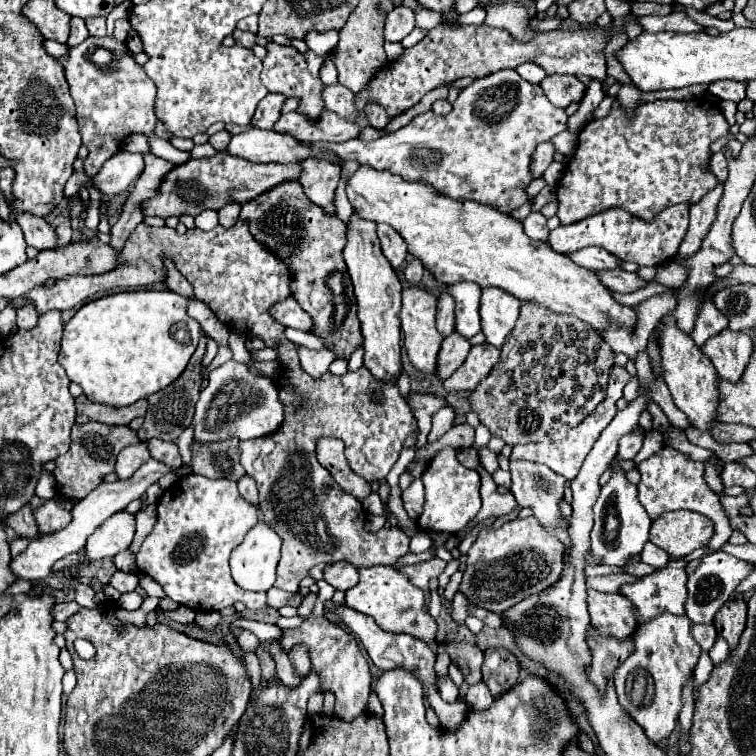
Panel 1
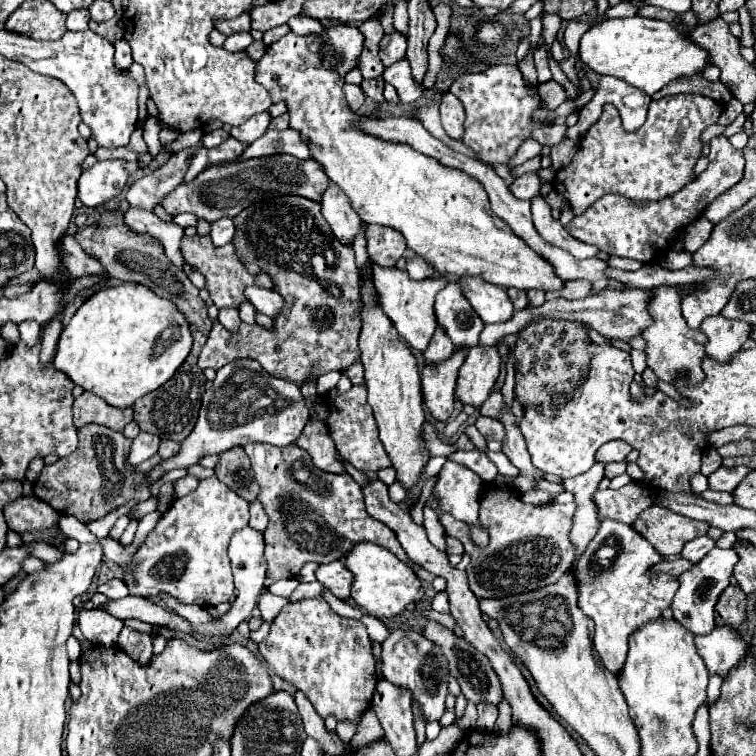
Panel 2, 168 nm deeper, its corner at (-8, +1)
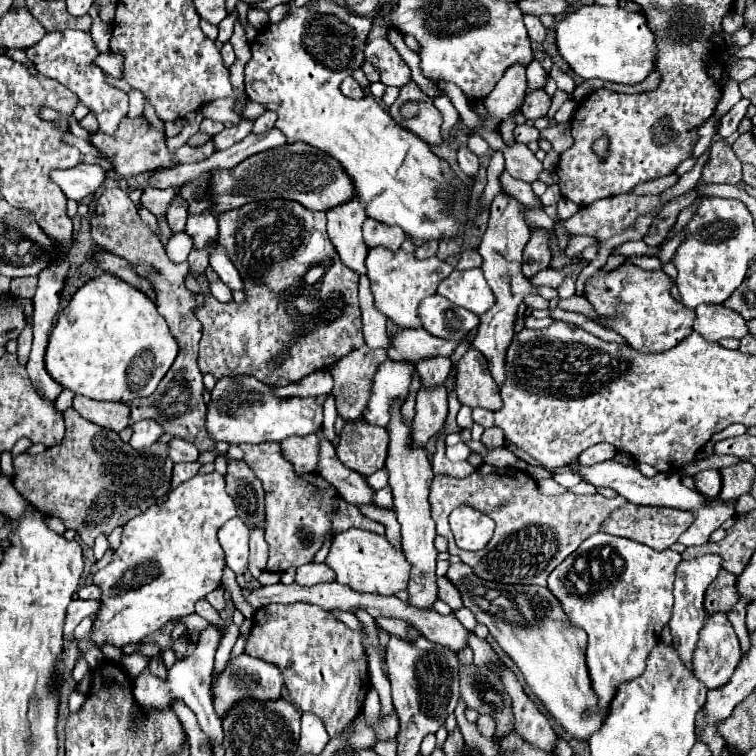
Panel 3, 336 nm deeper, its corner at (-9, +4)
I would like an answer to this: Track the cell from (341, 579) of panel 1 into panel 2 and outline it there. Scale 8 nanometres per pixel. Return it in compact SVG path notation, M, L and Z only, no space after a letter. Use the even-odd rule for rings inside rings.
M333 561L327 565L319 565L315 571L317 581L327 587L335 597L349 601L351 599L351 585L353 585L353 573L345 569L343 561Z

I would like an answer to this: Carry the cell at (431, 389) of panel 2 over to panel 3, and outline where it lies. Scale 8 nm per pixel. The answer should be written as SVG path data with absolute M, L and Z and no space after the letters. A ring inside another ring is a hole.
M438 386L434 390L420 388L416 396L416 416L412 424L410 442L414 448L424 448L428 440L442 428L448 414L446 388Z

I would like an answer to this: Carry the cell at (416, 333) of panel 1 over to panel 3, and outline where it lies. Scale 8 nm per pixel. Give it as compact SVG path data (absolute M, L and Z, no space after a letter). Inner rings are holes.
M384 246L368 248L366 268L368 268L368 278L370 278L370 286L378 310L386 314L398 328L422 328L418 318L420 300L432 296L438 282L442 282L454 270L448 262L442 262L436 256L418 260L414 252L406 252L402 248L386 250Z

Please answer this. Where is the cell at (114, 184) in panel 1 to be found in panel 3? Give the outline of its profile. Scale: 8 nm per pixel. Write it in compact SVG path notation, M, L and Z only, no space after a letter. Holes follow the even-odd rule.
M84 164L66 168L66 170L52 170L50 180L60 186L66 198L80 202L86 196L92 196L104 182L106 172L96 164Z

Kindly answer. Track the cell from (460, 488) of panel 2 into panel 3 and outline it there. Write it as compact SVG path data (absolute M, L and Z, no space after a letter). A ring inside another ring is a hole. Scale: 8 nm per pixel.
M460 506L450 514L450 528L456 546L472 552L482 550L494 534L494 522L470 506Z

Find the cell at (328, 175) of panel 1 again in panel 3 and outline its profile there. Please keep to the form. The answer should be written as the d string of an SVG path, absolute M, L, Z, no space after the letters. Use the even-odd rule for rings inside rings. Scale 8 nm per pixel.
M358 198L328 210L326 218L328 238L336 248L342 264L360 276L366 274L364 258L368 254L368 248L362 238L362 222L366 218L366 212L362 210Z

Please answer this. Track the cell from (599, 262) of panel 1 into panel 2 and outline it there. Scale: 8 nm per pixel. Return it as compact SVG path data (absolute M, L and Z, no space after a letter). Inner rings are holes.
M535 197L531 201L531 213L533 213L533 223L537 233L549 243L555 245L567 253L571 253L575 259L589 259L589 257L597 257L599 249L587 243L581 243L577 239L573 239L565 227L551 217L551 207L545 203L543 197Z

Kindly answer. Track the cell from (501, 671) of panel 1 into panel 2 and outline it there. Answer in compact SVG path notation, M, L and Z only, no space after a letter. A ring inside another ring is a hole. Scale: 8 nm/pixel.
M501 697L499 717L497 717L495 731L497 731L497 733L507 733L511 725L513 725L513 719L511 719L511 711L509 711L509 701L505 701L505 697Z

